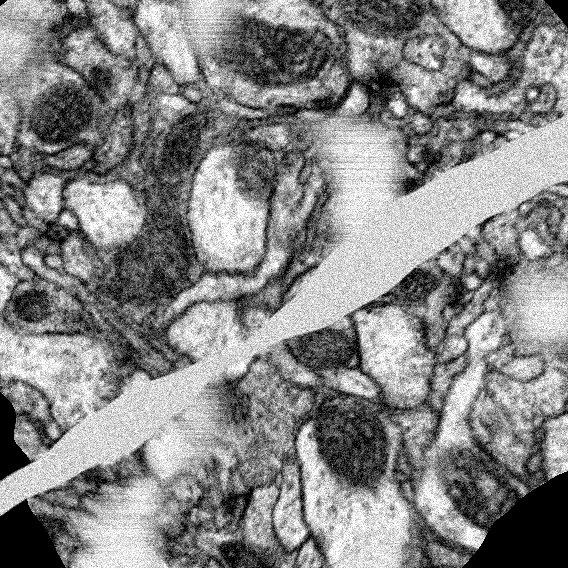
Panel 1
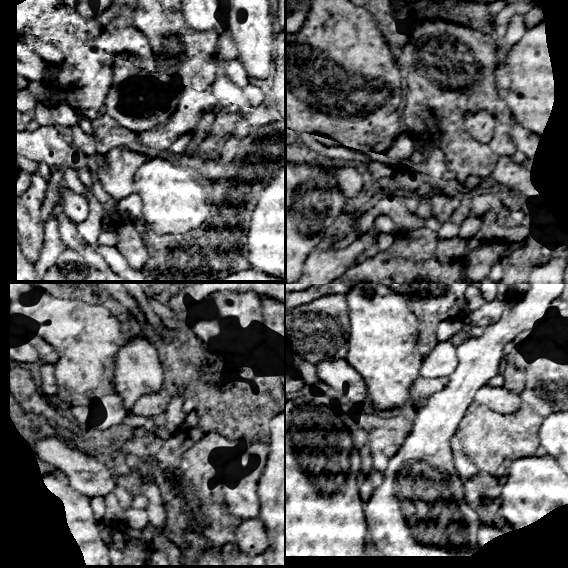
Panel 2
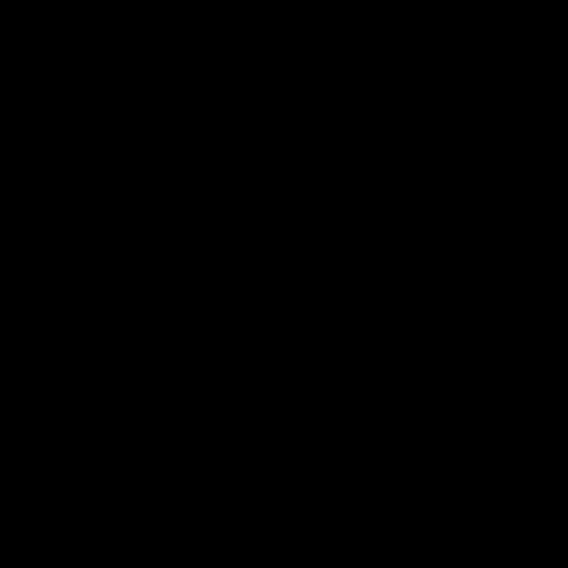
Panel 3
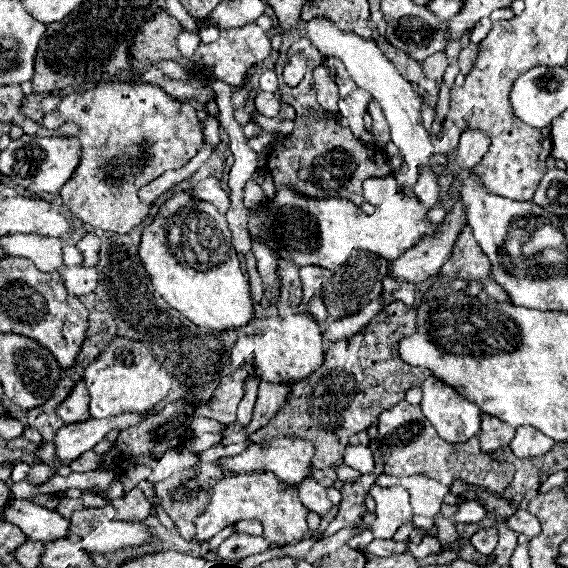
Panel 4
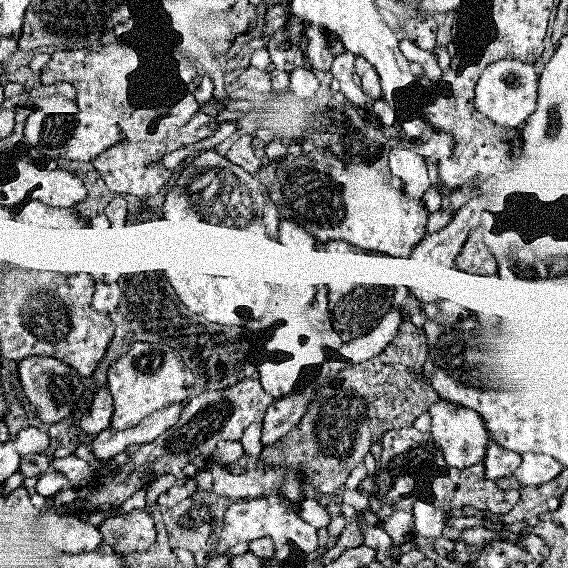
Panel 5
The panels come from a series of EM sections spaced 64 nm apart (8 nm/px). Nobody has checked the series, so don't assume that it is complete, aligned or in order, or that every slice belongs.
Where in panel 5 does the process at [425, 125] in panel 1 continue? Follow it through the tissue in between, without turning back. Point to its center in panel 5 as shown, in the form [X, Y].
[254, 78]

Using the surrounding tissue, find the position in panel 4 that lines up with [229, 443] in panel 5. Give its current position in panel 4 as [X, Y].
[220, 420]

